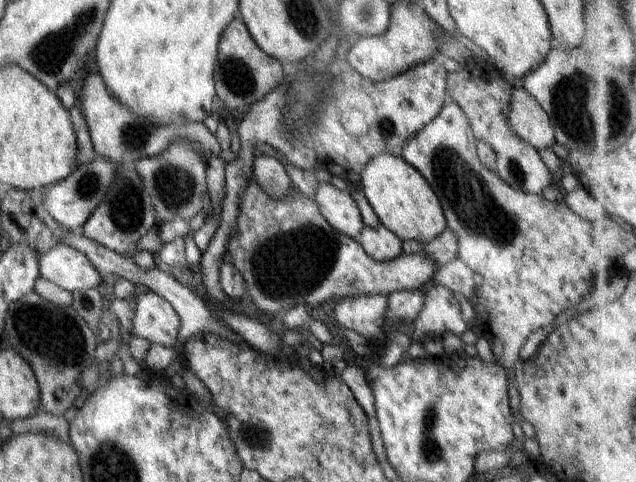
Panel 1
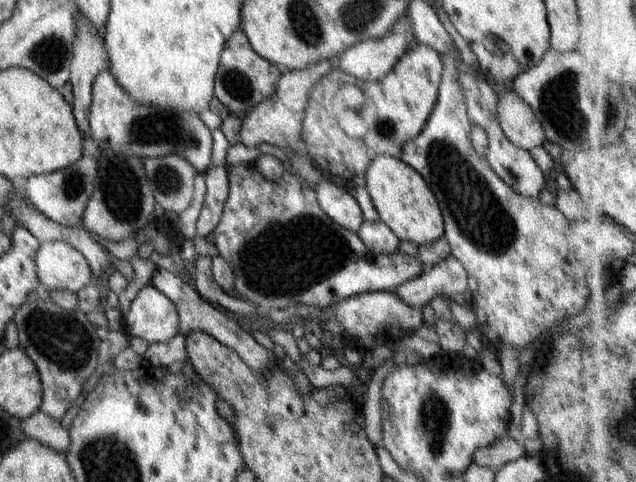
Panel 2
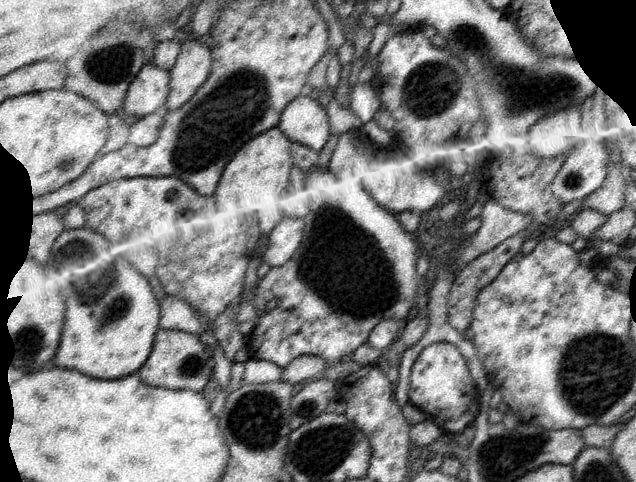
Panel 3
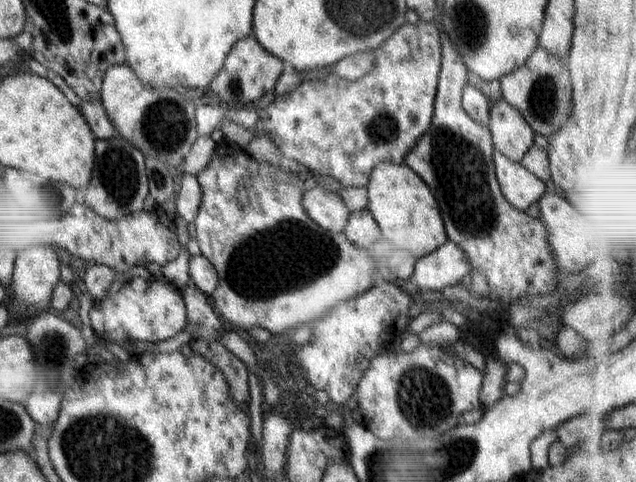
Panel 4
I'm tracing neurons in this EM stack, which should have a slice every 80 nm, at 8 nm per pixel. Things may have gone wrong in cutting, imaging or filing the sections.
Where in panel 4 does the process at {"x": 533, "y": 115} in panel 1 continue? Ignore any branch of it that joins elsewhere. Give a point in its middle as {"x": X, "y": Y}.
{"x": 510, "y": 132}

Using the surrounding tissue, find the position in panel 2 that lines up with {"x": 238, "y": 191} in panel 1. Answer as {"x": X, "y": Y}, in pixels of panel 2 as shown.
{"x": 241, "y": 192}

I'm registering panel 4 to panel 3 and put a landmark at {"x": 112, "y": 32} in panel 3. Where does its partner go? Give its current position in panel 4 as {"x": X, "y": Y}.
{"x": 575, "y": 111}

